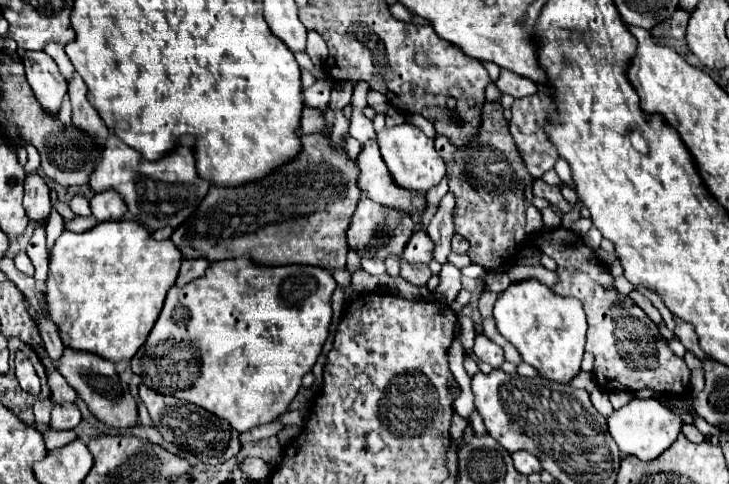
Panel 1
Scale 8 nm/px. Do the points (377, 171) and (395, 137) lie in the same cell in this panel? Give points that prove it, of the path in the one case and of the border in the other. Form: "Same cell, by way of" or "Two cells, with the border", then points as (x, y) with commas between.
Two cells, with the border (376, 140), (381, 155), (389, 168), (390, 176), (393, 176), (394, 184), (414, 192), (425, 193)

